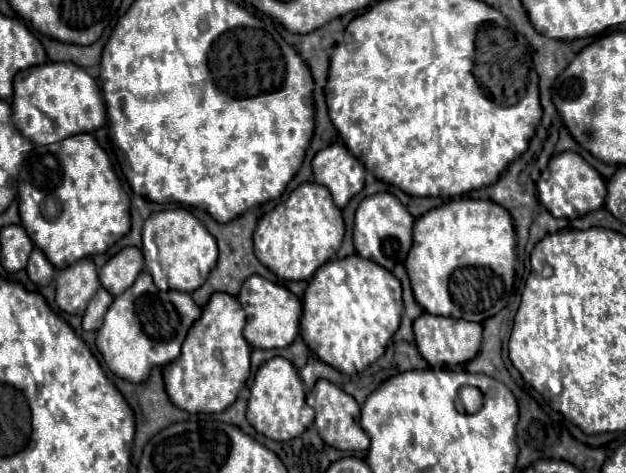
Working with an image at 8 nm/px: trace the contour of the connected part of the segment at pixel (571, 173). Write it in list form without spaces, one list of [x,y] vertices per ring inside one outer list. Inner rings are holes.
[[[564,151],[550,159],[548,171],[538,181],[538,199],[554,215],[564,219],[578,219],[586,213],[592,213],[604,205],[606,183],[602,175],[590,167],[578,153]]]

